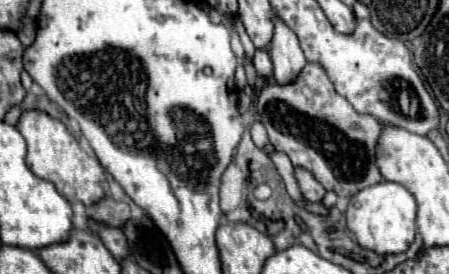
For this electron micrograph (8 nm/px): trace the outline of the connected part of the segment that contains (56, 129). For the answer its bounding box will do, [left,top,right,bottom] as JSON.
[18,111,106,207]

